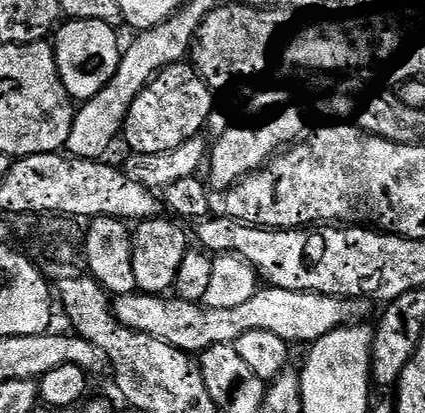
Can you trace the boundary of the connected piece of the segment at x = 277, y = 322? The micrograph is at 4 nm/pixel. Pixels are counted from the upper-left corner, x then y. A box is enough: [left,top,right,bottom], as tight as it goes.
[179,286,372,354]

